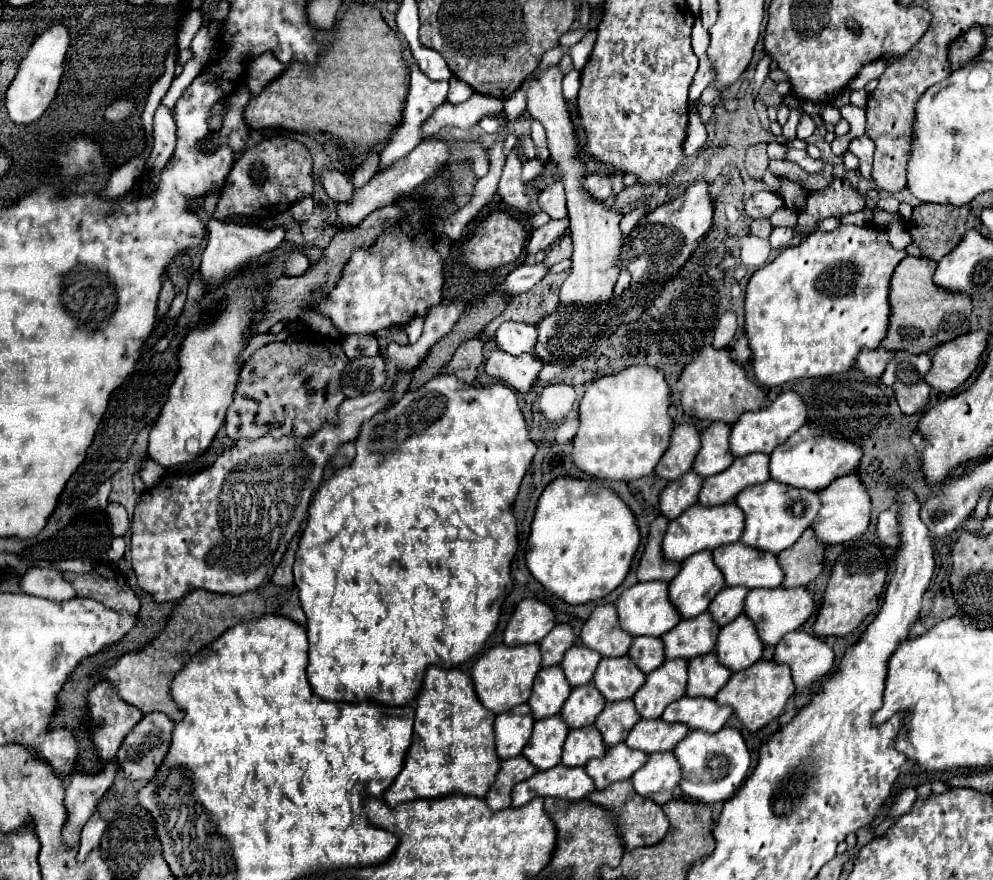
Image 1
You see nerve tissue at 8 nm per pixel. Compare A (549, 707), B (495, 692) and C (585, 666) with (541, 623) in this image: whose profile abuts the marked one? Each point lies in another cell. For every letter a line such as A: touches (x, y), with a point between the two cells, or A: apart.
A: apart
B: touches (519, 645)
C: apart

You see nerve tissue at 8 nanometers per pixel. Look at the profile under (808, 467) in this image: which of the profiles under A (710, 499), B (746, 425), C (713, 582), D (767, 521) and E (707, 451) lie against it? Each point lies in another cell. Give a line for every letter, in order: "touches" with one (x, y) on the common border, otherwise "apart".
A: touches (768, 467)
B: touches (789, 437)
C: apart
D: touches (794, 485)
E: apart

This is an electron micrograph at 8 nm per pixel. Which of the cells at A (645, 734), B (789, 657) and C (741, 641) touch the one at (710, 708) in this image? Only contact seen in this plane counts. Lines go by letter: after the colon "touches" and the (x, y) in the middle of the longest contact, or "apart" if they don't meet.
A: touches (676, 722)
B: apart
C: apart

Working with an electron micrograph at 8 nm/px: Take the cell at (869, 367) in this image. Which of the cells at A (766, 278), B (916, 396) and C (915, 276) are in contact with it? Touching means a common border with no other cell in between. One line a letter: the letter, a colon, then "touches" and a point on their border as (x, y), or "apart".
A: touches (861, 350)
B: touches (886, 365)
C: touches (887, 349)

